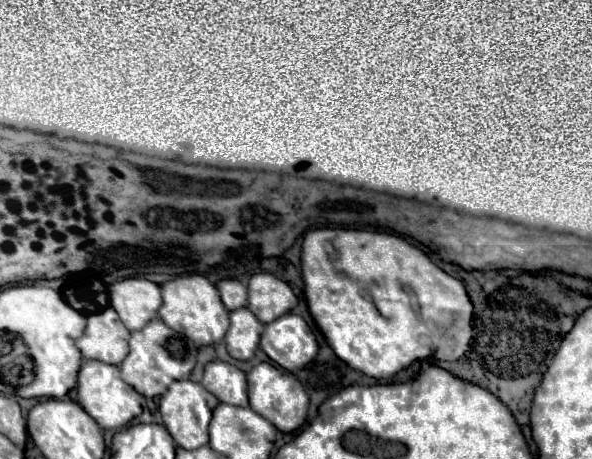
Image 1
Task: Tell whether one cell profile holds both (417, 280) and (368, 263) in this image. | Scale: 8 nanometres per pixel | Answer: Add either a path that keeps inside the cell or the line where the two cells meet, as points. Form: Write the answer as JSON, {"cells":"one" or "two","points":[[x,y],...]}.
{"cells":"one","points":[[393,271]]}

